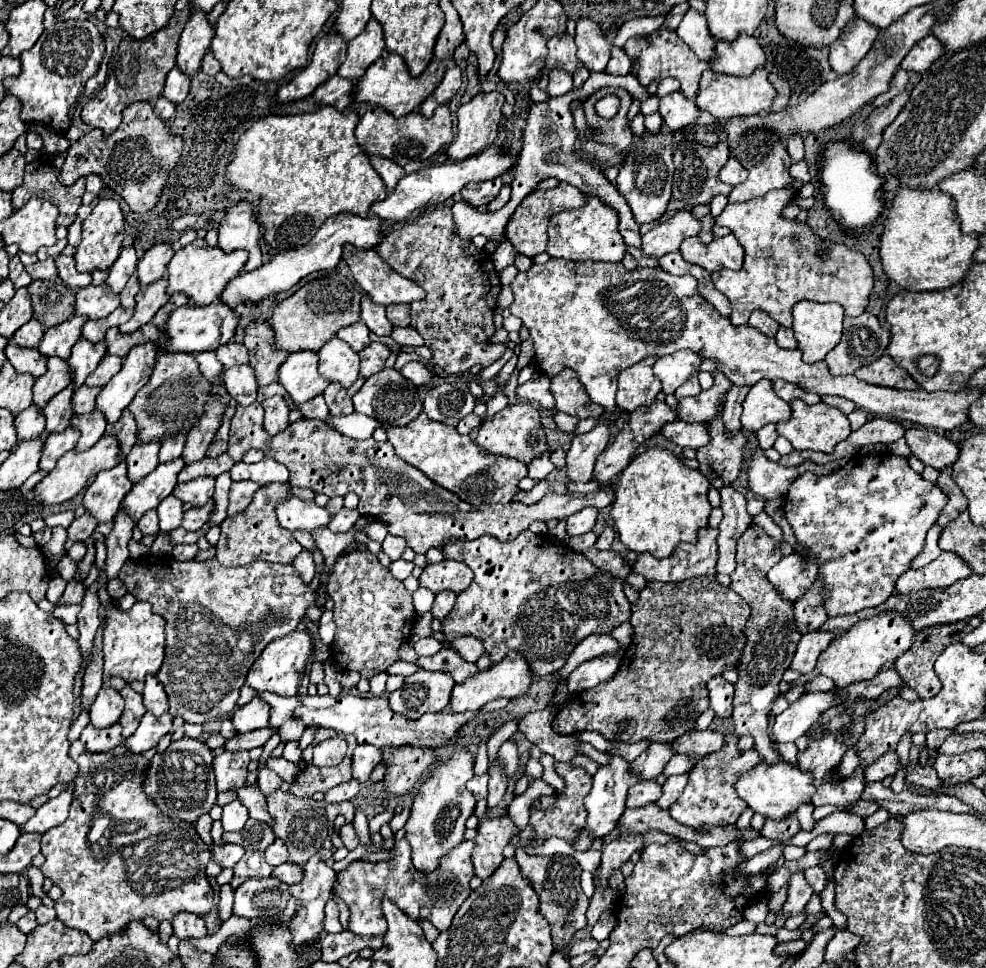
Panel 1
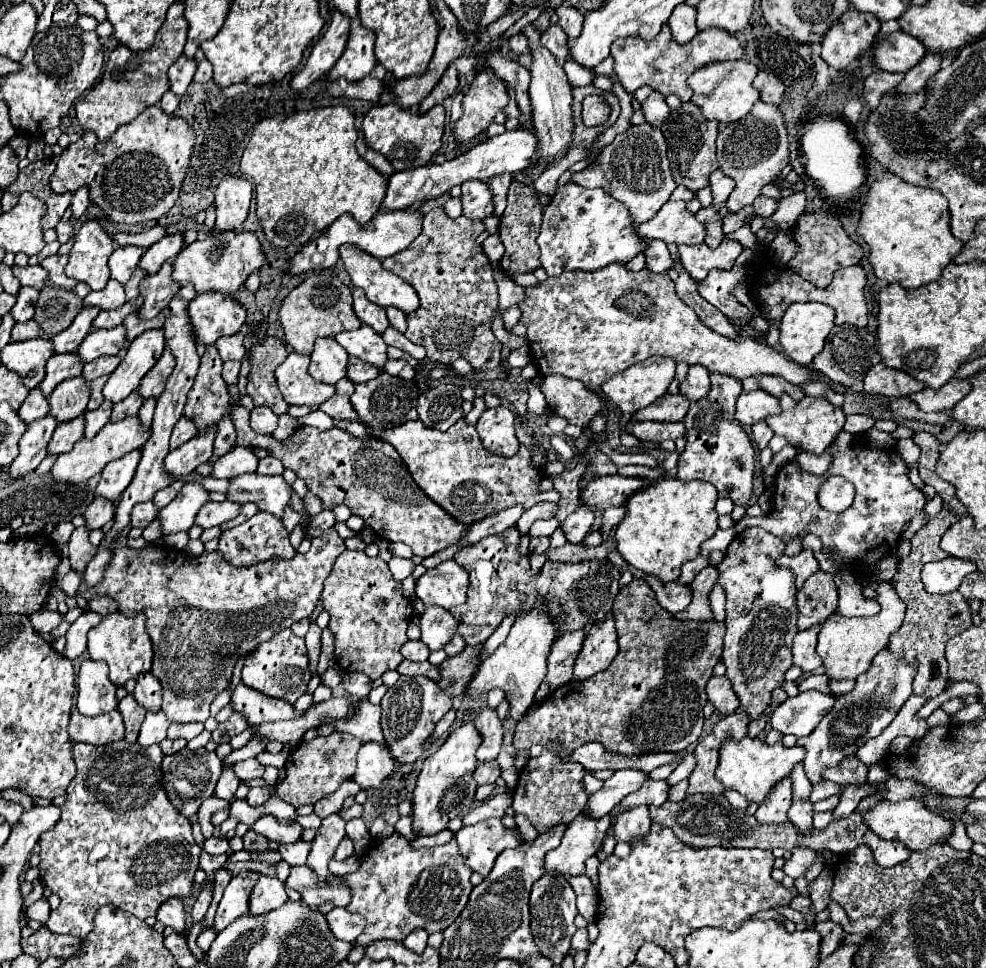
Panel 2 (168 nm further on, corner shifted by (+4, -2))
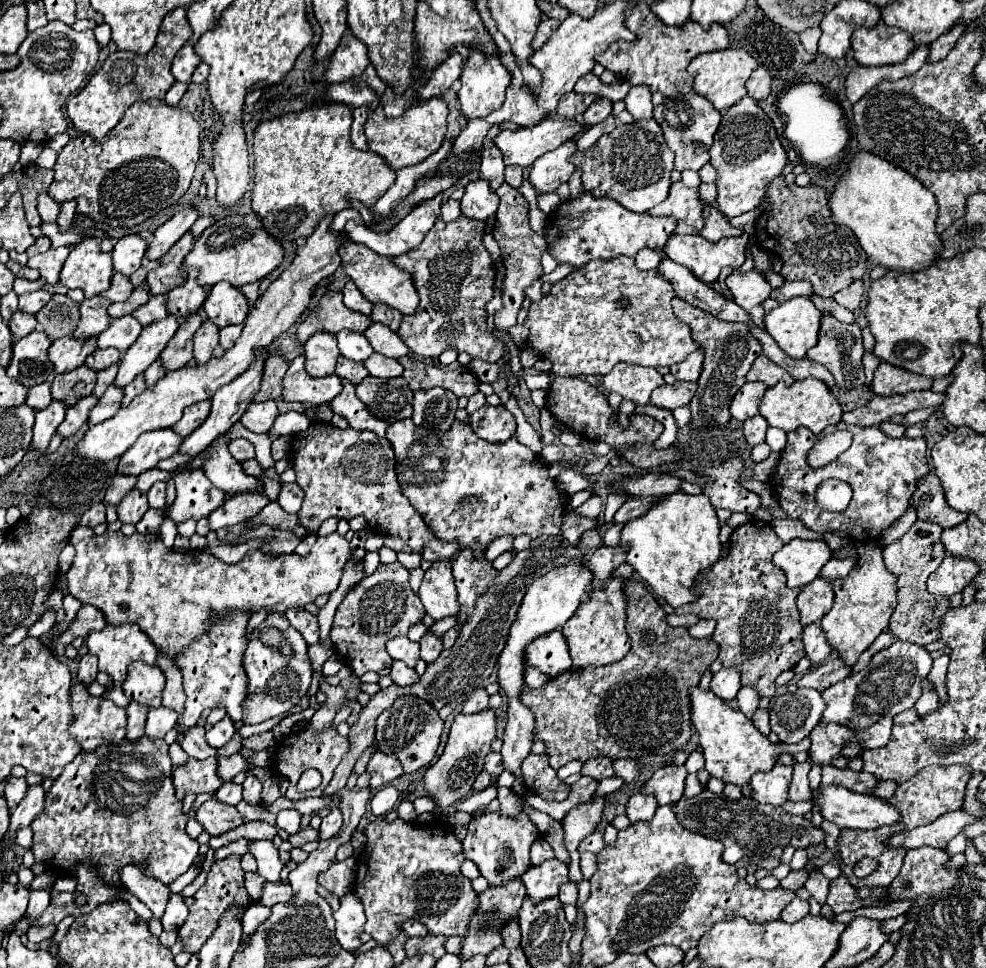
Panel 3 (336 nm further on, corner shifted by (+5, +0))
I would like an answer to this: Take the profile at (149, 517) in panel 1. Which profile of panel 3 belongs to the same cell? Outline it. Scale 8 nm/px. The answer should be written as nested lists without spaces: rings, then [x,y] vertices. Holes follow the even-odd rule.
[[[133,488],[133,490],[127,494],[127,498],[123,498],[123,500],[119,502],[119,506],[117,506],[117,516],[119,516],[119,520],[121,520],[123,524],[125,524],[125,522],[137,524],[137,522],[143,518],[143,514],[145,514],[147,508],[149,508],[149,504],[147,504],[147,494],[141,492],[141,490],[137,490],[137,488]]]

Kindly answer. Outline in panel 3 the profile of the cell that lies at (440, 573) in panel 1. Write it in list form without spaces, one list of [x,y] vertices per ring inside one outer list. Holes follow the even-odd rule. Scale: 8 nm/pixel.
[[[451,560],[433,562],[431,568],[425,572],[417,594],[431,618],[441,620],[447,616],[455,616],[455,612],[459,612],[459,602]]]

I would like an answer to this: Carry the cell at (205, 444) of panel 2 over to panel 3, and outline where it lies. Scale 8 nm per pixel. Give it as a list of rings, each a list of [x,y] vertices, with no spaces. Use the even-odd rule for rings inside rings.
[[[261,354],[261,358],[257,358],[239,378],[235,378],[233,382],[221,386],[221,388],[215,392],[215,396],[213,396],[213,406],[211,406],[211,414],[209,414],[207,422],[203,422],[203,426],[199,426],[193,434],[189,434],[189,436],[183,440],[183,446],[179,448],[181,454],[197,456],[199,452],[203,452],[203,450],[211,444],[211,440],[215,440],[215,438],[219,438],[221,434],[225,434],[225,432],[241,418],[241,414],[247,410],[247,406],[253,402],[255,394],[259,392],[259,382],[261,382],[261,378],[263,378],[263,366],[265,366],[263,362],[265,362],[265,358],[267,358],[267,354]]]

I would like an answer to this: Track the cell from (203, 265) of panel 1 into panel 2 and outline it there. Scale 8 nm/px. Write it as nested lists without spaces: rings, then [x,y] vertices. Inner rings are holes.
[[[222,232],[216,236],[208,236],[204,240],[196,240],[182,248],[182,252],[174,258],[172,280],[174,282],[190,282],[198,294],[204,292],[220,292],[234,294],[250,272],[258,270],[264,264],[264,254],[258,238],[252,232]]]

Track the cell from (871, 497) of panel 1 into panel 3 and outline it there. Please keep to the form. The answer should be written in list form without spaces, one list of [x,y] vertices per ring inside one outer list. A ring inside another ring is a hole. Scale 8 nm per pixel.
[[[839,422],[835,426],[829,426],[825,434],[833,430],[849,430],[853,434],[853,444],[837,460],[817,470],[807,466],[807,452],[817,442],[817,436],[807,428],[795,428],[787,432],[787,446],[781,452],[777,472],[771,478],[771,486],[777,492],[779,504],[787,512],[787,516],[799,518],[807,528],[819,534],[845,532],[851,538],[867,538],[868,530],[872,537],[879,537],[888,528],[887,524],[893,524],[907,512],[909,498],[915,492],[917,482],[931,472],[925,456],[927,444],[923,438],[889,438],[885,432],[881,432],[879,426],[859,428]],[[827,478],[837,478],[851,486],[853,498],[845,512],[829,512],[819,508],[819,504],[815,502],[815,490]]]

